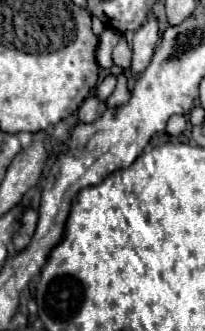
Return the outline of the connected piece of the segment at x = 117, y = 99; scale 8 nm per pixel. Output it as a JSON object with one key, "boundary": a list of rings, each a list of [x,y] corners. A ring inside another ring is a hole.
{"boundary":[[[123,73],[117,75],[117,87],[113,91],[113,95],[107,99],[109,107],[117,107],[117,103],[125,103],[125,99],[129,99],[129,89],[127,89],[127,79]]]}

